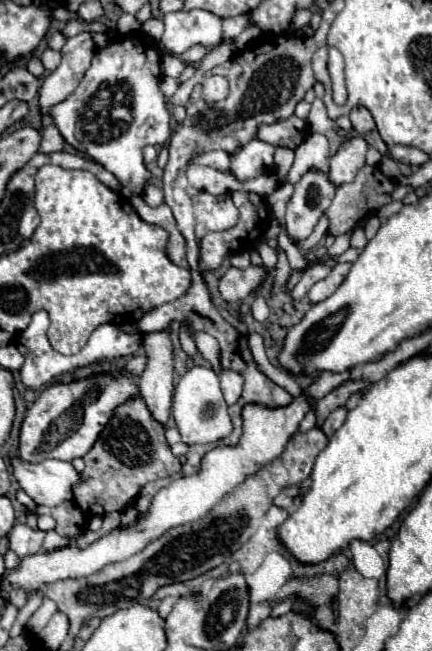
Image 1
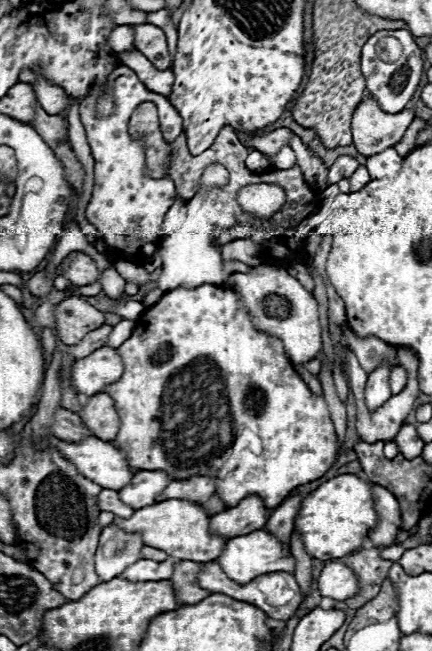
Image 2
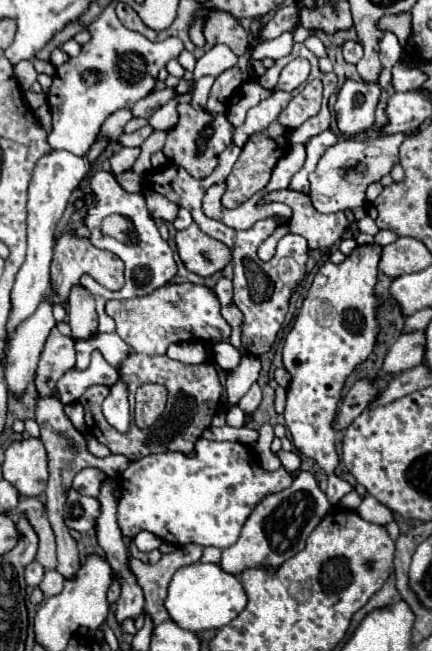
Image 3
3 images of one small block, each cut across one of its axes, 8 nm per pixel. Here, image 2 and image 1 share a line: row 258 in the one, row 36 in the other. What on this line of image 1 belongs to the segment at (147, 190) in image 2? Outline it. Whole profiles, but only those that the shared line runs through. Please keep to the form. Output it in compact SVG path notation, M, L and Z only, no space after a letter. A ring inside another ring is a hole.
M124 36L124 38L120 38L120 40L112 40L108 48L96 50L96 52L94 52L94 58L92 58L92 66L90 66L88 72L84 74L84 78L82 78L82 82L78 84L78 88L76 88L66 100L62 100L60 104L56 104L56 106L50 108L50 116L52 116L54 124L56 124L56 128L60 130L62 138L64 138L70 146L74 146L78 152L88 154L92 160L100 162L106 170L110 170L110 172L122 182L122 194L124 194L126 198L130 198L130 194L142 194L144 184L146 184L148 178L150 178L150 172L146 170L144 160L142 160L142 148L148 146L148 144L152 144L152 146L156 146L156 148L162 148L164 142L168 142L170 132L172 132L172 130L170 130L170 114L168 114L168 108L166 108L166 100L164 100L164 94L160 92L160 86L158 86L158 84L160 84L160 52L158 52L150 42L146 44L144 38Z

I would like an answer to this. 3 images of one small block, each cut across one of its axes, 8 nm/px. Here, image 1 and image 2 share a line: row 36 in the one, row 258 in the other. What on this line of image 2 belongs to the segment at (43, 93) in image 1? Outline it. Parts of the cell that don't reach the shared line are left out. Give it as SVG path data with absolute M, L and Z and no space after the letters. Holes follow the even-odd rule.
M76 252L76 256L68 262L62 276L68 278L72 286L84 286L84 284L92 284L92 282L100 280L102 274L96 270L96 264L88 254Z

